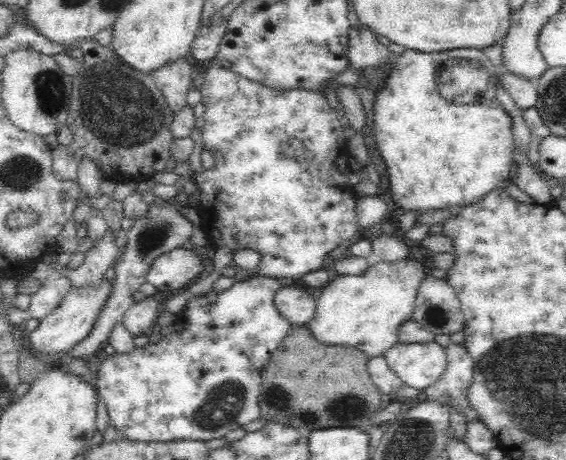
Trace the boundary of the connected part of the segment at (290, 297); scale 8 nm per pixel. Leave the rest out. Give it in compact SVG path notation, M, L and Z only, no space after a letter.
M281 286L274 295L274 306L286 321L302 325L313 319L316 297L308 287Z

